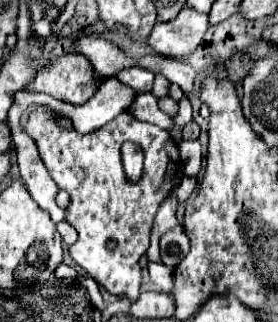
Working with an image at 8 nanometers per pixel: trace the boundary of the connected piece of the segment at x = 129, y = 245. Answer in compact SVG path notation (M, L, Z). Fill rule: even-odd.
M49 107L35 109L25 125L25 131L35 139L39 155L57 187L67 191L71 197L71 203L65 209L65 221L79 233L79 239L69 247L71 259L107 293L127 297L133 303L141 289L139 259L149 247L153 217L159 203L175 185L179 185L183 177L179 149L177 145L173 147L169 131L151 123L141 123L123 111L101 129L79 135L77 131L63 131L55 125L53 111ZM125 141L137 143L145 153L143 177L135 185L125 179L121 165L119 149ZM109 241L115 241L113 251L107 249Z

